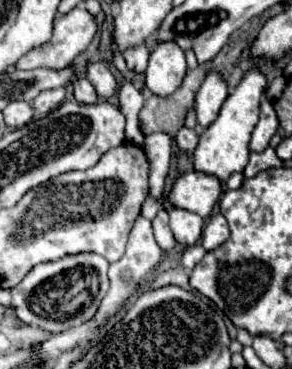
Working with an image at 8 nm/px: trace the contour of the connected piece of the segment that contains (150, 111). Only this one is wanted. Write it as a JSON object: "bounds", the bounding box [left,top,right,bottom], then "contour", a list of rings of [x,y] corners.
{"bounds":[138,69,202,137],"contour":[[[188,69],[182,85],[172,95],[150,95],[138,115],[142,133],[152,135],[160,131],[174,137],[176,131],[184,125],[188,111],[194,107],[194,95],[200,83],[202,79],[196,79],[196,69]]]}

